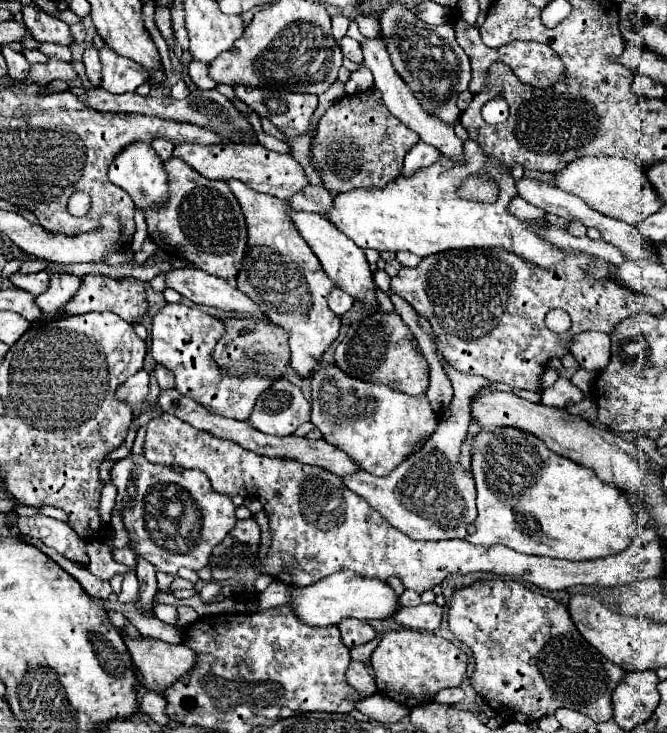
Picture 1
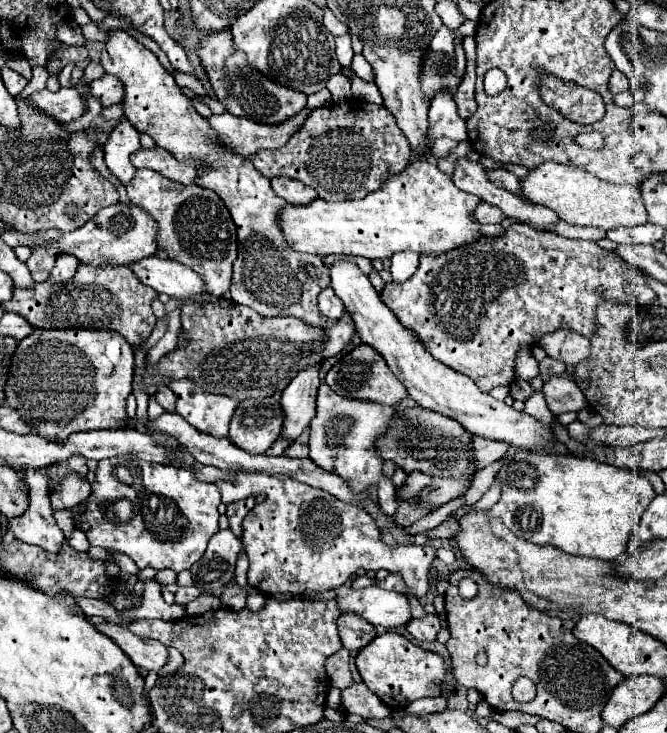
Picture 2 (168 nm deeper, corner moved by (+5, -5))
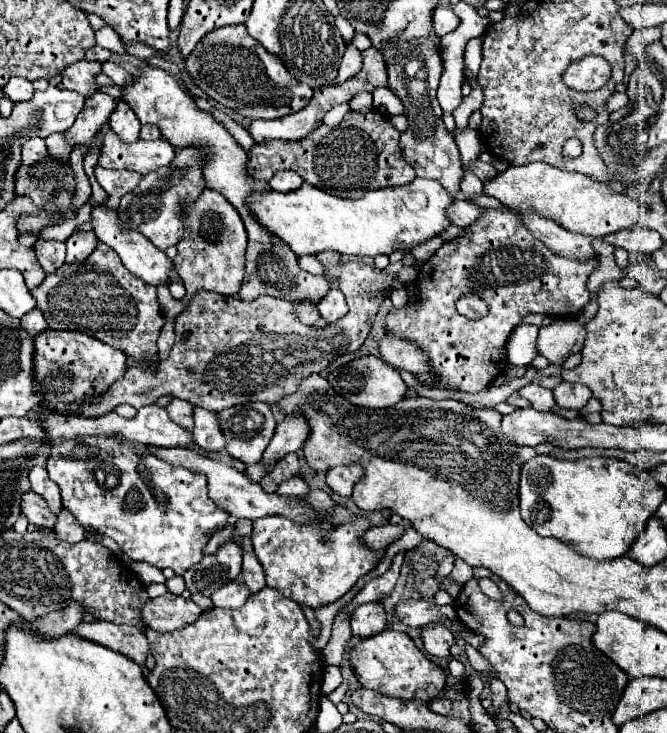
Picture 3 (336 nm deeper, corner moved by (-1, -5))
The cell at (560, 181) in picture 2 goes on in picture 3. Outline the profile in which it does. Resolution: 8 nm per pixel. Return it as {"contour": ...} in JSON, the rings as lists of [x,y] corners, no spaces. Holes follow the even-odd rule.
{"contour":[[[532,162],[526,166],[510,166],[506,172],[484,182],[484,194],[496,198],[502,206],[518,212],[538,212],[544,218],[554,220],[570,232],[578,232],[592,238],[630,228],[642,220],[642,206],[628,194],[616,194],[606,184],[596,182],[578,172],[562,172],[544,162]]]}

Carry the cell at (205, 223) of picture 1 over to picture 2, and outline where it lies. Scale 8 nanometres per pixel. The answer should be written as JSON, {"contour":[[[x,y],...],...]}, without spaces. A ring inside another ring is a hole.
{"contour":[[[148,168],[138,170],[136,182],[130,182],[126,190],[132,204],[142,208],[156,220],[158,250],[164,250],[170,260],[196,270],[204,278],[208,292],[214,296],[222,296],[230,288],[238,240],[230,212],[218,198],[218,194],[208,188],[200,188],[198,184],[184,186],[180,182],[172,182],[160,172]]]}

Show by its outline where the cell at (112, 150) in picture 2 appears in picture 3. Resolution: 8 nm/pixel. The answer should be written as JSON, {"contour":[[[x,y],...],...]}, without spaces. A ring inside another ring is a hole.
{"contour":[[[118,100],[114,112],[110,114],[108,124],[124,142],[136,142],[138,140],[140,122],[138,122],[136,114],[132,112],[132,108],[124,100]]]}

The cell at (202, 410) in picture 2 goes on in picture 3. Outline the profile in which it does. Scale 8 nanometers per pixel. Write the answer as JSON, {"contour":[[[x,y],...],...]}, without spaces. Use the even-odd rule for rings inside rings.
{"contour":[[[194,408],[194,420],[196,420],[192,430],[194,444],[210,454],[224,450],[224,438],[222,432],[218,430],[218,416],[214,412]]]}

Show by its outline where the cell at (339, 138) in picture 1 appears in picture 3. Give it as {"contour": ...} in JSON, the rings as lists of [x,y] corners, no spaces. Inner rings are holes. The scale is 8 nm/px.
{"contour":[[[350,110],[336,128],[322,124],[302,140],[270,140],[256,144],[248,152],[246,172],[256,180],[268,182],[268,178],[272,178],[272,174],[278,170],[294,170],[306,182],[324,192],[342,198],[360,198],[370,190],[402,186],[416,178],[414,168],[402,158],[398,140],[400,132],[378,110],[370,110],[366,114],[356,114]]]}

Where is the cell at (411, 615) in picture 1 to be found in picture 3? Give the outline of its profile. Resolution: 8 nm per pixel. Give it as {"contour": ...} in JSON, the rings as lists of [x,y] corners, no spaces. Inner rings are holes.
{"contour":[[[430,626],[430,628],[424,628],[422,640],[428,654],[438,658],[448,658],[450,646],[454,644],[454,634],[446,626]]]}

